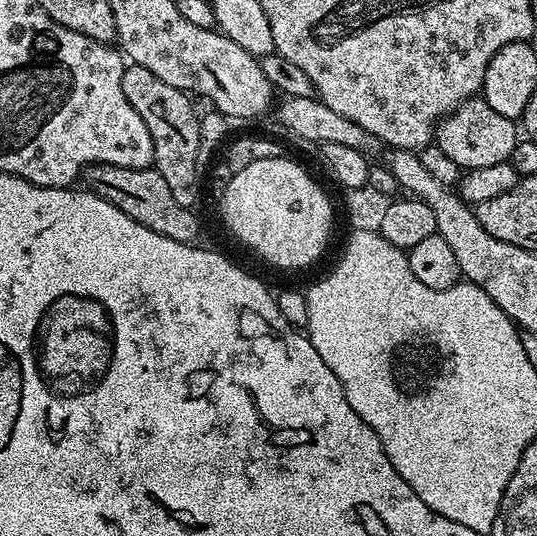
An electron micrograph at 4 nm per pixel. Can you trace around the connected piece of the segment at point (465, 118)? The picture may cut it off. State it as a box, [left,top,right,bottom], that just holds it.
[435,97,518,171]

